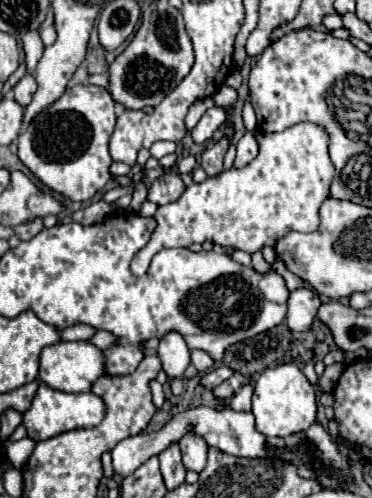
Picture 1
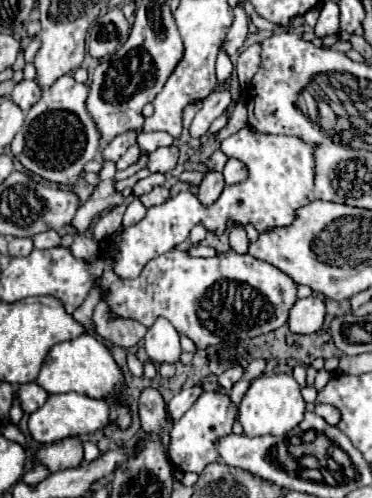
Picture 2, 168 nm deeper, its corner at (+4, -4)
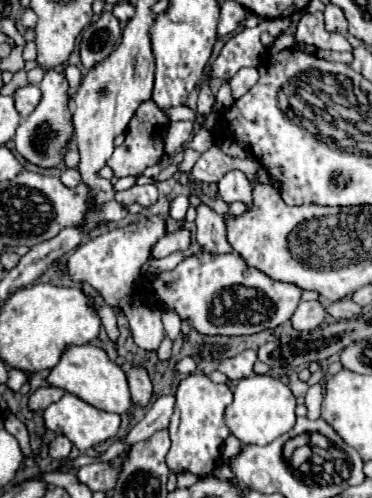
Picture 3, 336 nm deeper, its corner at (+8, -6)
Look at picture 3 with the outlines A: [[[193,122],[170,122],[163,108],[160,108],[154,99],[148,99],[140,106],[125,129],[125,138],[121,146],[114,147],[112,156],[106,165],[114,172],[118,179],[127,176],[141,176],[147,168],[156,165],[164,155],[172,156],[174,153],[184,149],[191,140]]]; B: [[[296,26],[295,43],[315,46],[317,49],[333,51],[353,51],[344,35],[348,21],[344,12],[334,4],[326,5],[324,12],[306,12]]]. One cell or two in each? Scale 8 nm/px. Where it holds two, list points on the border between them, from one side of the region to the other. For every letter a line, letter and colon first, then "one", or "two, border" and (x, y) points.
A: two, border (171, 122), (163, 139), (165, 154)
B: two, border (323, 12), (325, 29), (327, 31), (335, 31), (343, 36)

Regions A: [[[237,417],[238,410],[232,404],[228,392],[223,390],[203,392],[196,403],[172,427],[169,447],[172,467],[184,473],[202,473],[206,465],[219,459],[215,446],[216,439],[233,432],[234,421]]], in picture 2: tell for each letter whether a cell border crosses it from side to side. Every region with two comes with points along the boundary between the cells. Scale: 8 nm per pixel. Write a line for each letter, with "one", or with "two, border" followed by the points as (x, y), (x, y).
A: one

